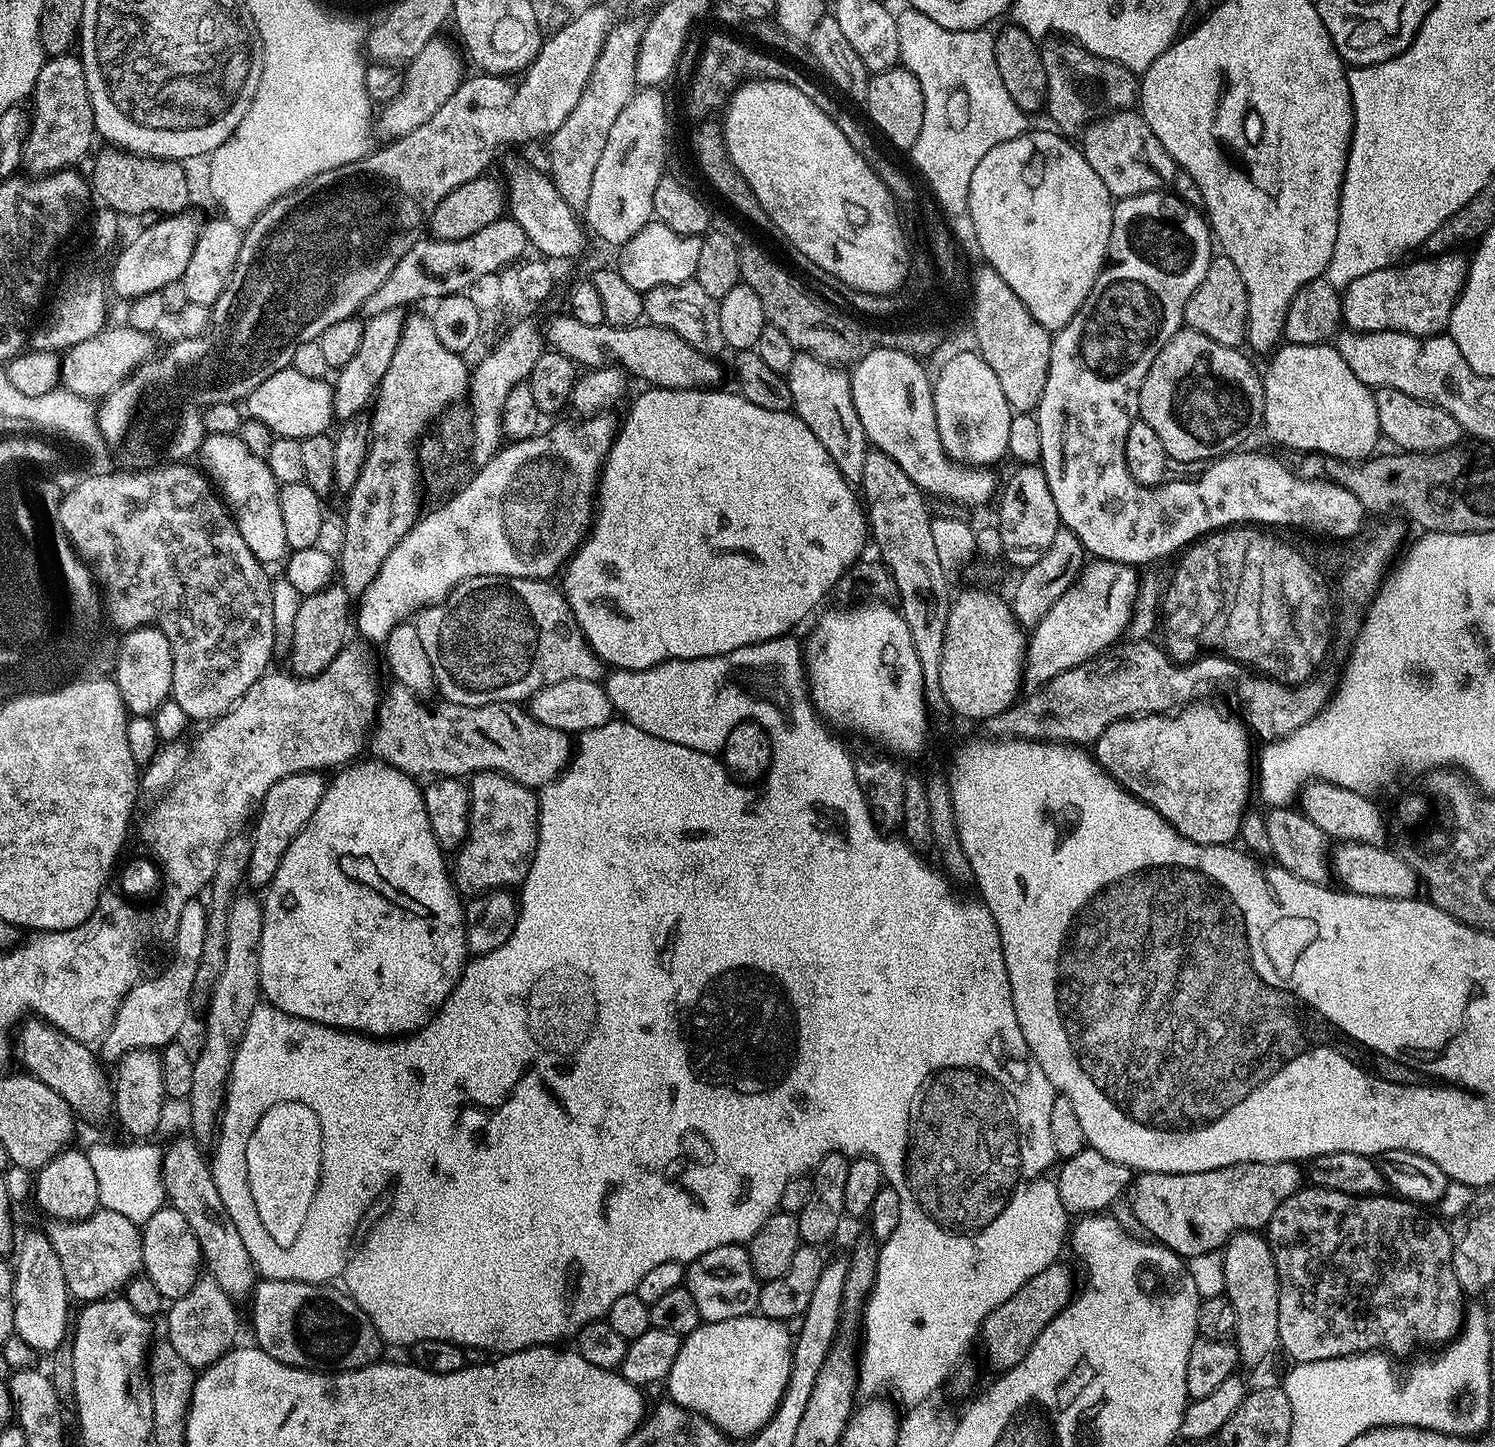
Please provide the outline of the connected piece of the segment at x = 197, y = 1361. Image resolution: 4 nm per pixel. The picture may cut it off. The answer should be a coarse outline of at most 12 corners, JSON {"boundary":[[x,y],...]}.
{"boundary":[[197,1280],[171,1301],[166,1338],[193,1370],[237,1343],[236,1308]]}

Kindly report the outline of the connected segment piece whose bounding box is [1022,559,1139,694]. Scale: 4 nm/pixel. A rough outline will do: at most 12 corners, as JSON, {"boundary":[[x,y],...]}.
{"boundary":[[1093,559],[1027,637],[1025,693],[1109,651],[1139,588]]}

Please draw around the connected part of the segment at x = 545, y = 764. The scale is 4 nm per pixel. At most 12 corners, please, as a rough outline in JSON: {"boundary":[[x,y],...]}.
{"boundary":[[399,682],[370,752],[421,778],[500,772],[539,790],[569,733],[519,703],[427,708]]}

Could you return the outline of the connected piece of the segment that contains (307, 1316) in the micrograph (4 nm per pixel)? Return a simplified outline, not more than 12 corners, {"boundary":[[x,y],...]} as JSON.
{"boundary":[[261,1279],[255,1347],[316,1372],[375,1364],[382,1341],[339,1287]]}

